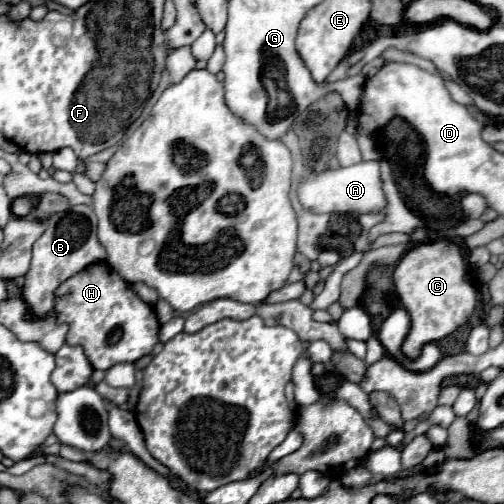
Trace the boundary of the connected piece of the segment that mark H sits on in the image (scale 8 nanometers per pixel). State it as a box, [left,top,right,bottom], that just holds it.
[55,263,159,369]

